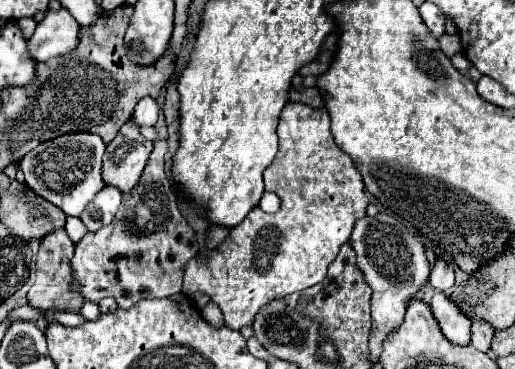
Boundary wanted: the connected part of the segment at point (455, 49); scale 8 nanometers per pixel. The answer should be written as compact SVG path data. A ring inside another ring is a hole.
M443 35L443 39L439 39L441 43L441 51L445 51L447 57L453 57L457 53L461 53L461 43L459 43L459 37L457 35Z

